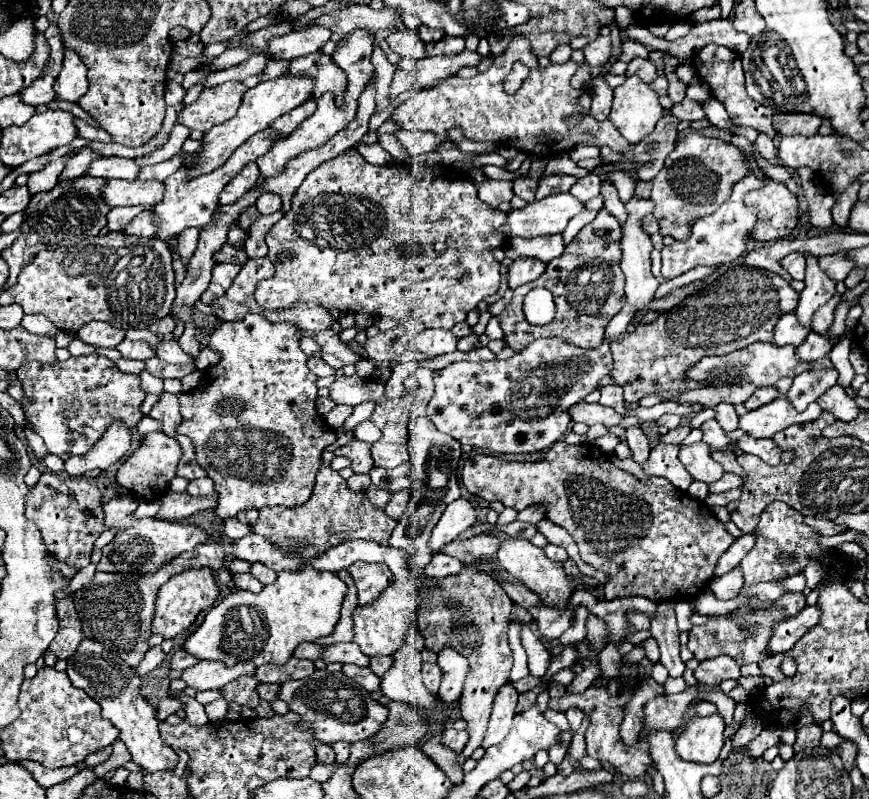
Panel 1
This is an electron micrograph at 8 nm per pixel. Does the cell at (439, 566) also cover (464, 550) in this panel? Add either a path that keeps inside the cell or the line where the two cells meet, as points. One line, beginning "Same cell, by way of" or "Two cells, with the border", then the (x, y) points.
Two cells, with the border (441, 552), (457, 557), (465, 566)

